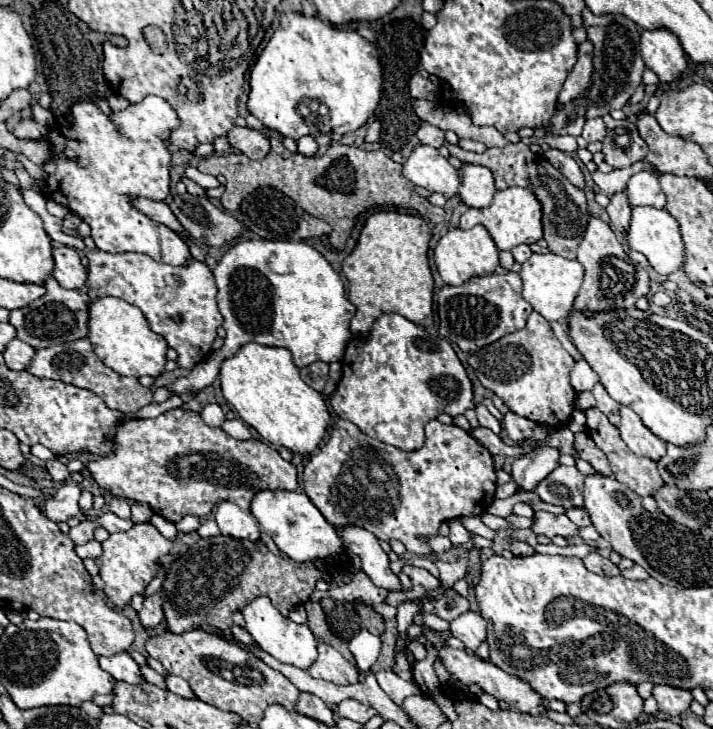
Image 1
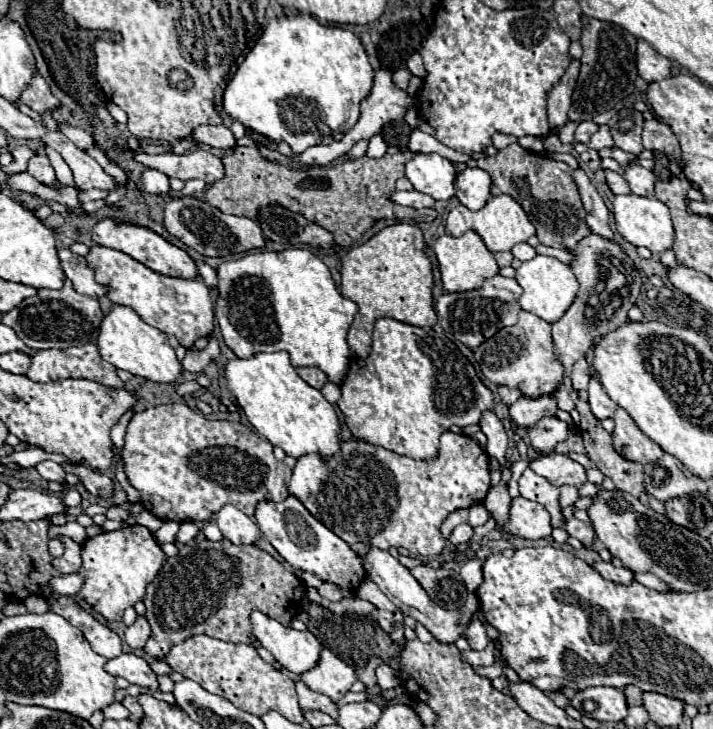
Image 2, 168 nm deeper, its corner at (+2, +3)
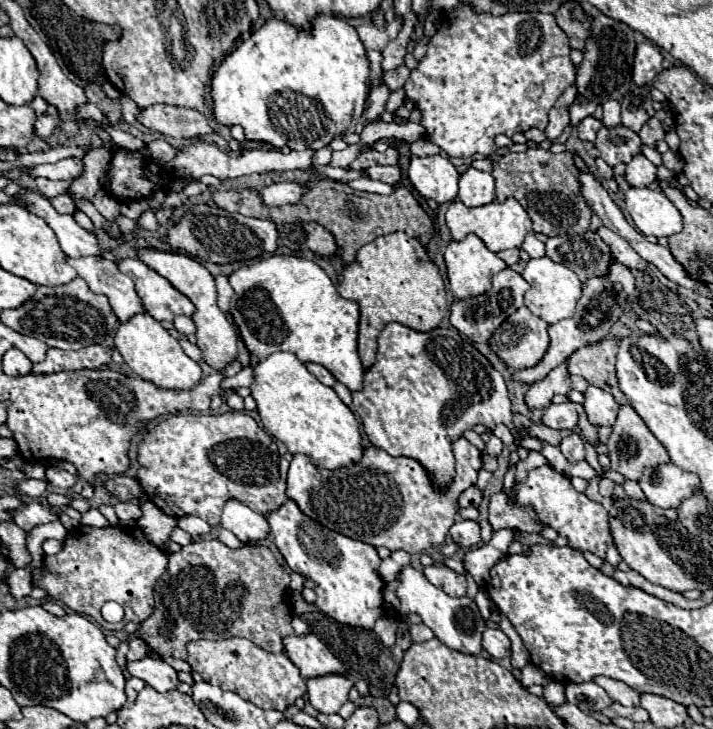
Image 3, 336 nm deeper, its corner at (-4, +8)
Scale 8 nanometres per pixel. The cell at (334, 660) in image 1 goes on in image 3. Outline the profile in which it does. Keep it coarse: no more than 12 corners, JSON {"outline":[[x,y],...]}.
{"outline":[[347,675],[307,679],[311,705],[321,713],[337,713],[349,697]]}

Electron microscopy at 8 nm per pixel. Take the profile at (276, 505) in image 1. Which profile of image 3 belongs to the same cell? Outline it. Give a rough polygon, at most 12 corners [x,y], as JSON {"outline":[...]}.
{"outline":[[293,503],[265,519],[317,607],[373,629],[385,615],[381,557]]}

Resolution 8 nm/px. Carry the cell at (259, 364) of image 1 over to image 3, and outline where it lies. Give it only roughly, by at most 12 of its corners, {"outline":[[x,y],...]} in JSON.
{"outline":[[293,353],[253,365],[263,427],[319,469],[361,459],[355,415]]}

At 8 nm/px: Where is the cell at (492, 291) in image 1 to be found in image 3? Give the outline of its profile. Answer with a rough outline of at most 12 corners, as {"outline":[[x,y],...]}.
{"outline":[[507,267],[491,291],[451,305],[451,325],[487,343],[529,283]]}

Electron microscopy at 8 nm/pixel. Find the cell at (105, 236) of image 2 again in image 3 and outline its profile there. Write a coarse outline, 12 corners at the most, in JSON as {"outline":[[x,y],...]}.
{"outline":[[137,249],[197,307],[205,361],[219,371],[237,357],[237,333],[217,307],[213,275],[179,251]]}

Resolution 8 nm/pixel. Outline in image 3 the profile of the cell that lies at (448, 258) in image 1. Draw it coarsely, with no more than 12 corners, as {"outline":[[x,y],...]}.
{"outline":[[477,235],[445,249],[455,299],[487,293],[507,265]]}

